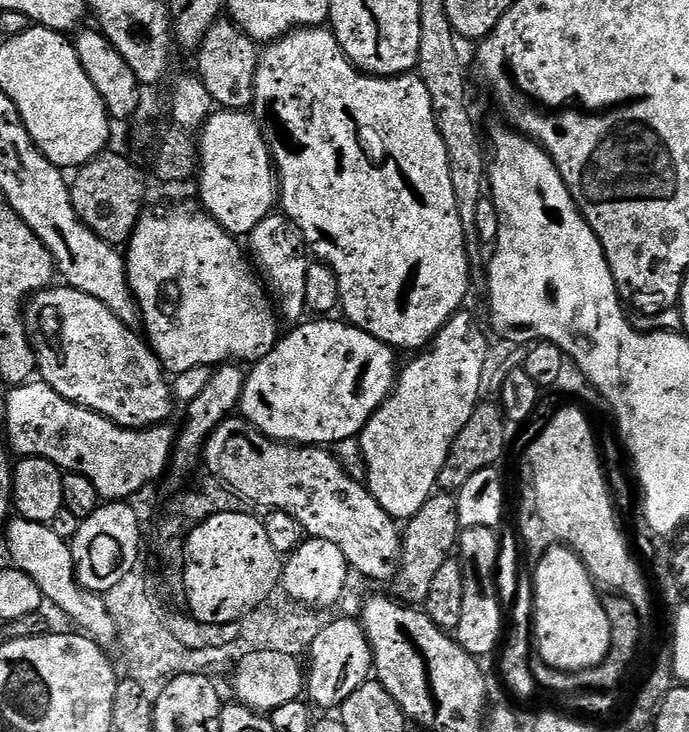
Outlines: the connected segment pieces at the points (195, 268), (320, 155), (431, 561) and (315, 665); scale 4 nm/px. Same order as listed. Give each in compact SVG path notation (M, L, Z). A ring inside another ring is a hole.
M184 204L169 212L145 211L132 231L126 245L128 281L140 306L143 335L169 373L194 370L194 366L212 368L225 362L255 362L276 345L282 332L276 325L277 309L261 277L252 273L240 244L214 217L203 210L188 212Z
M324 26L314 28L294 28L291 32L280 37L278 40L271 41L267 45L268 49L260 52L260 61L256 67L256 77L254 78L254 98L252 99L252 107L250 109L253 116L256 117L256 123L260 125L260 130L264 134L264 141L268 143L268 150L272 153L272 163L276 169L278 177L278 204L285 216L295 220L299 230L304 235L304 243L309 253L313 252L315 259L321 264L329 264L334 270L334 274L338 278L338 290L340 291L340 308L342 316L347 323L354 325L355 328L366 330L366 334L370 334L374 338L378 338L382 343L388 344L393 350L401 350L400 348L417 348L423 349L432 343L432 339L440 333L442 326L446 326L446 322L457 312L465 307L464 299L470 295L469 287L469 266L466 254L466 246L464 245L464 231L462 230L462 222L458 218L458 210L454 202L454 186L450 186L450 162L446 154L446 142L442 142L442 134L438 134L438 126L434 122L434 110L430 102L430 90L426 90L426 82L422 82L419 74L409 74L407 76L369 76L367 72L362 72L354 67L346 58L346 54L342 50L342 46L338 46L336 35Z
M443 490L437 491L407 521L402 528L400 541L400 569L390 581L391 595L397 601L408 606L419 605L430 594L430 586L434 583L442 562L446 562L453 555L458 544L458 537L462 529L458 518L458 506L453 493Z
M343 619L332 620L329 624L327 621L321 626L318 638L314 638L306 653L306 696L317 709L339 709L340 704L346 702L346 698L350 698L350 694L365 684L374 672L370 642L361 621Z

